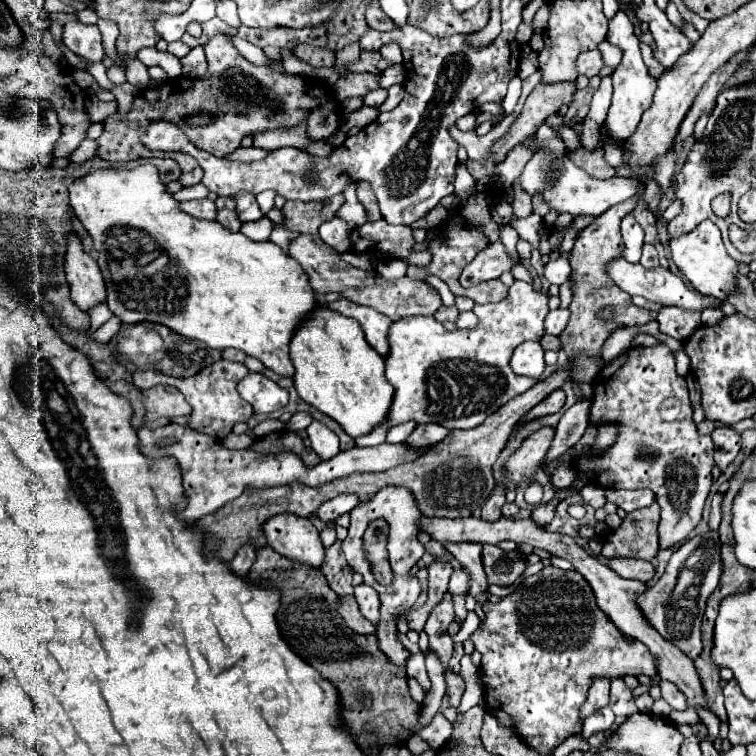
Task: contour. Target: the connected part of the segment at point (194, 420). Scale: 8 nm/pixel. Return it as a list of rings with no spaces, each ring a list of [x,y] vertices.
[[[219,359],[217,363],[201,369],[197,375],[187,377],[187,379],[177,379],[177,377],[169,377],[163,375],[159,371],[147,369],[147,371],[135,371],[133,373],[133,383],[137,387],[155,387],[155,385],[171,385],[177,387],[187,403],[191,405],[191,415],[189,415],[189,427],[193,427],[199,433],[207,433],[209,437],[217,437],[223,439],[231,433],[235,423],[247,423],[249,417],[253,415],[253,407],[249,407],[237,393],[237,383],[249,373],[249,369],[243,363],[235,363],[235,361],[225,361]]]

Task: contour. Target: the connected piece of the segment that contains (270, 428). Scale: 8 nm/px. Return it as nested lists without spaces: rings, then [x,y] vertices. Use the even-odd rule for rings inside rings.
[[[267,419],[267,421],[263,421],[263,423],[259,423],[254,427],[252,432],[256,437],[261,438],[263,435],[269,435],[269,433],[279,431],[279,429],[283,429],[283,427],[285,427],[285,425],[283,425],[281,421],[277,421],[277,419]]]

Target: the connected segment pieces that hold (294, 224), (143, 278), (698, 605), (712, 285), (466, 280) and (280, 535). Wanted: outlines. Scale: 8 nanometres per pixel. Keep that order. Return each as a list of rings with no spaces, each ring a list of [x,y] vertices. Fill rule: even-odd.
[[[335,195],[325,203],[303,203],[303,201],[287,201],[281,209],[283,213],[283,227],[295,233],[309,233],[315,235],[319,225],[331,221],[337,209],[343,205],[345,197]]]
[[[139,165],[135,169],[97,169],[97,171],[89,173],[87,177],[71,183],[69,185],[69,197],[71,197],[71,207],[77,215],[77,219],[83,223],[83,227],[89,231],[89,235],[93,239],[93,249],[97,251],[97,263],[101,267],[101,273],[103,273],[103,279],[105,279],[105,285],[107,285],[107,307],[115,317],[121,319],[121,323],[141,323],[141,321],[159,323],[159,325],[169,327],[175,333],[181,333],[183,337],[207,343],[211,349],[219,349],[219,351],[223,351],[227,347],[239,349],[245,355],[259,359],[267,369],[275,371],[281,377],[293,377],[295,375],[293,363],[289,359],[289,343],[291,343],[293,331],[299,329],[299,325],[309,317],[311,309],[319,307],[319,299],[309,285],[307,273],[303,271],[303,267],[293,257],[283,253],[271,241],[255,243],[255,241],[249,241],[243,233],[227,231],[217,221],[195,219],[195,217],[189,217],[187,213],[179,211],[179,203],[173,199],[173,195],[169,195],[165,191],[165,185],[161,185],[161,179],[159,179],[159,171],[153,165]]]
[[[705,533],[705,535],[695,535],[693,539],[685,541],[671,557],[671,561],[667,563],[665,573],[661,575],[661,579],[653,585],[647,587],[645,593],[641,593],[637,597],[637,607],[641,609],[641,613],[645,613],[645,619],[649,621],[649,625],[667,641],[671,641],[673,645],[677,645],[687,657],[697,659],[703,651],[703,643],[701,643],[701,621],[705,615],[705,603],[709,599],[709,595],[715,591],[719,577],[721,577],[721,545],[717,541],[715,533]],[[683,569],[691,571],[695,577],[693,581],[685,587],[685,589],[677,589],[677,581],[683,575]]]
[[[703,221],[695,231],[687,233],[683,237],[671,239],[671,255],[673,255],[675,265],[681,269],[681,273],[691,281],[691,285],[701,295],[725,301],[729,295],[739,293],[739,287],[737,287],[739,265],[735,259],[729,257],[715,223]]]
[[[495,241],[483,249],[463,271],[463,285],[477,285],[489,279],[499,279],[505,271],[511,271],[515,261],[509,257],[501,241]]]
[[[275,515],[265,523],[265,537],[269,547],[281,557],[319,569],[325,561],[325,549],[319,539],[319,531],[309,519],[295,515]]]

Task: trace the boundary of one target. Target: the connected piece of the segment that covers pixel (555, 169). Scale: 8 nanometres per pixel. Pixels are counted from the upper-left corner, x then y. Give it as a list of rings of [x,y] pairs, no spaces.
[[[543,149],[533,153],[533,157],[527,161],[523,173],[515,179],[515,183],[531,197],[541,195],[543,201],[549,205],[549,209],[557,211],[559,215],[569,213],[573,217],[579,217],[579,215],[597,217],[597,215],[605,213],[609,207],[631,199],[641,187],[635,179],[629,179],[629,177],[611,177],[605,181],[593,179],[583,169],[573,165],[567,155],[557,157],[551,151],[543,151]]]

